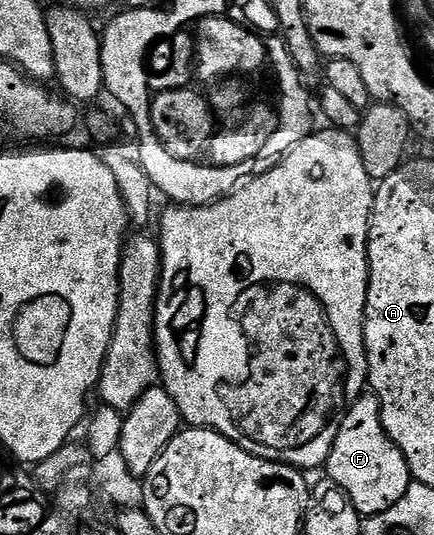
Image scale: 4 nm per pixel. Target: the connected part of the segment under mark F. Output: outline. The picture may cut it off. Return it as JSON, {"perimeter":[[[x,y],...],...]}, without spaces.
{"perimeter":[[[362,394],[351,410],[347,410],[343,426],[339,426],[339,434],[331,446],[328,468],[328,479],[334,480],[350,495],[355,510],[362,518],[391,510],[391,506],[395,506],[395,502],[407,494],[411,483],[409,467],[393,439],[385,433],[379,397]]]}

